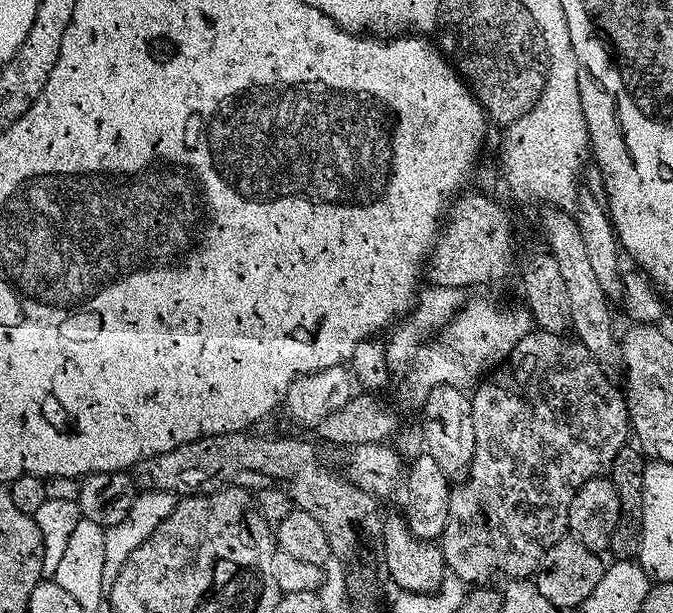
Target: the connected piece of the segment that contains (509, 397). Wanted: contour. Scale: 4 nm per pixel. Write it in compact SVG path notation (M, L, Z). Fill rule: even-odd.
M531 330L514 346L512 352L506 357L506 363L497 367L495 371L497 372L488 381L485 379L483 382L477 383L471 393L474 458L468 467L468 475L452 488L446 526L438 541L444 555L445 569L468 586L487 585L491 581L488 579L491 578L492 572L501 572L504 578L513 580L529 579L542 562L546 550L550 550L550 546L554 546L560 540L565 539L568 532L570 502L574 502L574 494L578 494L578 490L586 482L590 482L596 476L604 476L611 469L618 450L625 448L630 440L628 401L625 395L621 389L620 392L616 389L616 384L608 377L611 375L606 371L604 365L598 363L590 354L590 350L571 335Z

